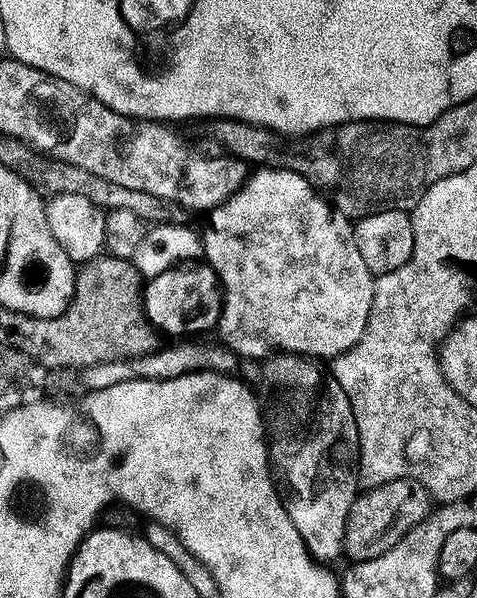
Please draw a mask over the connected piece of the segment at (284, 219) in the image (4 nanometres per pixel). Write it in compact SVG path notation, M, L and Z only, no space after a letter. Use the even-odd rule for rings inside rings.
M260 166L248 174L240 191L233 193L233 197L210 212L211 228L207 232L204 230L201 235L203 255L206 262L211 264L211 268L219 274L219 286L223 289L223 312L219 318L217 331L218 334L223 334L229 350L236 351L237 354L244 355L247 359L256 359L256 361L262 361L276 353L306 355L320 361L330 361L353 349L363 340L363 334L367 329L367 322L373 309L376 276L361 258L361 249L357 249L352 220L347 219L328 200L327 204L321 196L323 195L310 180L289 168Z

